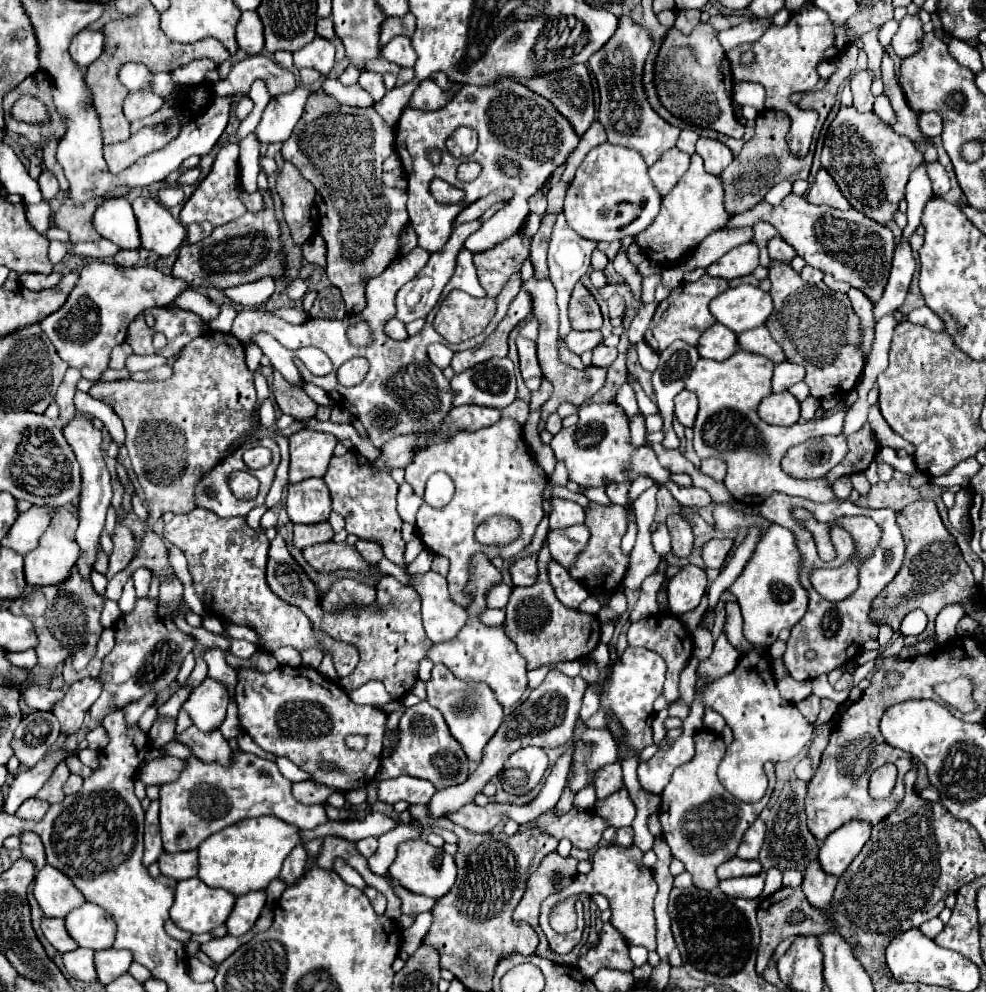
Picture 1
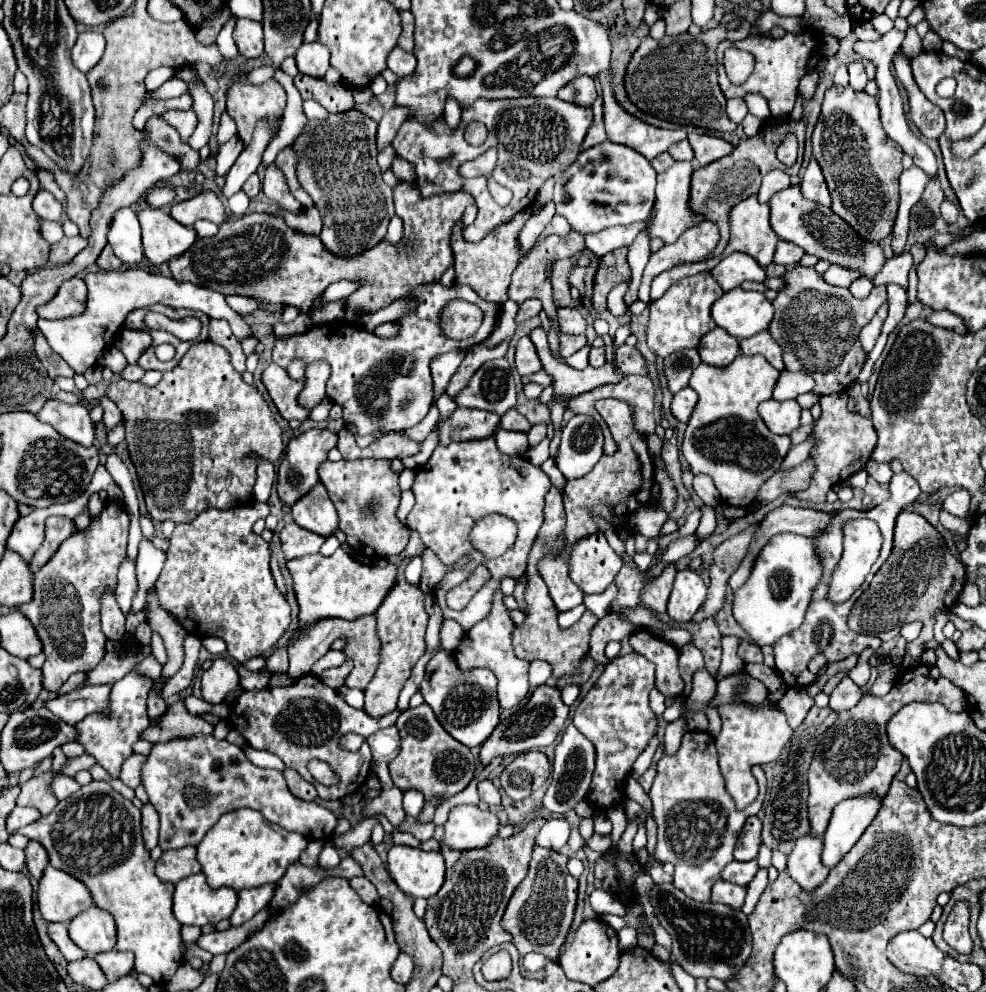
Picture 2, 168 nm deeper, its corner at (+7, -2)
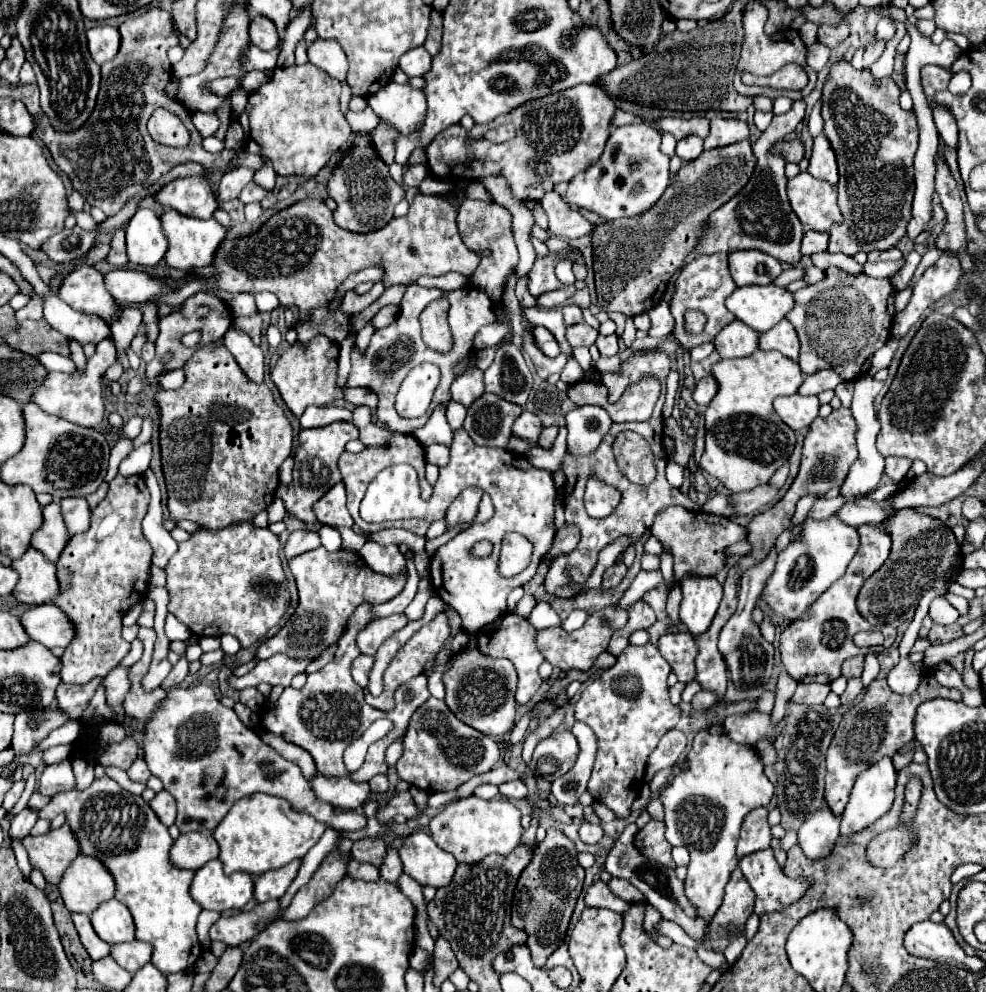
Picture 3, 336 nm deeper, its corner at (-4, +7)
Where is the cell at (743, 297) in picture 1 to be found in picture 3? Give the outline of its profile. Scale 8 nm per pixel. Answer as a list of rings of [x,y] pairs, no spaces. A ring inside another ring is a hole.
[[[777,285],[737,287],[727,297],[727,309],[743,323],[763,333],[775,327],[793,307],[793,293]]]

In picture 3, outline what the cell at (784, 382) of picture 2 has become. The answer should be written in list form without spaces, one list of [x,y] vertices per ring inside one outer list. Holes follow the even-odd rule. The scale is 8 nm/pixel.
[[[827,369],[827,371],[817,371],[813,375],[807,375],[803,385],[799,387],[799,395],[819,395],[821,391],[827,391],[827,389],[835,389],[839,383],[843,383],[843,379]]]

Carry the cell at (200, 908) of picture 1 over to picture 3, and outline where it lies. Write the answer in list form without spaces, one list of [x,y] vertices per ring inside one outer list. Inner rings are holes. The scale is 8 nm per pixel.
[[[215,859],[195,873],[191,895],[203,909],[241,909],[253,897],[253,877],[245,871],[225,875],[223,863]]]

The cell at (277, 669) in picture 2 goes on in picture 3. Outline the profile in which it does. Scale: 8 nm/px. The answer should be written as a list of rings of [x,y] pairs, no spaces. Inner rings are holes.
[[[323,547],[313,549],[305,555],[297,555],[297,559],[289,561],[289,569],[295,577],[299,603],[289,621],[267,641],[263,641],[255,653],[255,659],[269,659],[277,653],[283,653],[293,659],[319,659],[323,651],[337,645],[345,623],[351,611],[357,609],[365,599],[369,603],[385,603],[401,593],[405,587],[405,577],[385,577],[381,573],[371,571],[365,561],[355,551],[339,549],[335,553],[325,551]],[[325,619],[325,625],[323,625]]]

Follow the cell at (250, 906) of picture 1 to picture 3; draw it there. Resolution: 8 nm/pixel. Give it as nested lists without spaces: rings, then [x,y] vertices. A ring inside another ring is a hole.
[[[295,859],[281,869],[265,871],[263,875],[255,877],[255,899],[259,903],[269,899],[281,899],[287,887],[291,885],[291,881],[297,877],[299,867],[301,867],[301,859]]]

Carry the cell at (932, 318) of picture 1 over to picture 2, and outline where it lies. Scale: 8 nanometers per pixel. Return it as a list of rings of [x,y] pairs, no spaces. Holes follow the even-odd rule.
[[[932,312],[926,320],[938,328],[946,328],[946,330],[952,330],[958,334],[966,334],[962,320],[958,320],[958,316],[954,316],[952,312]]]

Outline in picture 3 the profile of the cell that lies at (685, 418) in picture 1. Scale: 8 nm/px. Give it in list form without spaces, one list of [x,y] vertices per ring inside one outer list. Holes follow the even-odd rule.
[[[711,375],[703,377],[703,379],[695,385],[695,393],[693,393],[695,403],[697,403],[697,405],[709,405],[711,399],[717,395],[717,389],[719,389],[719,387],[717,387],[715,377],[711,377]]]

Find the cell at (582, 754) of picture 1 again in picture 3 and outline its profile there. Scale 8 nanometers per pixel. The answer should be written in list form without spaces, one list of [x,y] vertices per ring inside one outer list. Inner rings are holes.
[[[575,723],[571,731],[573,731],[573,735],[577,735],[581,753],[579,753],[573,769],[569,773],[561,775],[559,779],[555,779],[553,787],[551,787],[553,797],[563,805],[577,803],[579,795],[583,791],[587,791],[589,771],[593,769],[593,759],[595,759],[595,753],[597,753],[597,747],[595,747],[597,743],[595,743],[593,731],[589,731],[589,727],[585,727],[583,723]]]

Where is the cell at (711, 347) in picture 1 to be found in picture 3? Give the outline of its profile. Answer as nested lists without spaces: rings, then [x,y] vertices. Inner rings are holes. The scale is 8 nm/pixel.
[[[733,321],[719,331],[713,343],[723,359],[749,357],[759,347],[759,333],[741,321]]]

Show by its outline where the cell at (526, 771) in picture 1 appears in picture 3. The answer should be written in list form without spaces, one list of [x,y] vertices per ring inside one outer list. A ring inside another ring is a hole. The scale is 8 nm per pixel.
[[[571,731],[551,733],[549,737],[541,739],[539,745],[535,747],[527,771],[545,781],[553,781],[565,775],[575,765],[577,755],[579,755],[579,743]]]

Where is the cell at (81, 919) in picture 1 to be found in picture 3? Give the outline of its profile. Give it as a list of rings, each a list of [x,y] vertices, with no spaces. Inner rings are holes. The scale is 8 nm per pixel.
[[[111,899],[105,905],[101,905],[91,915],[91,923],[95,933],[109,945],[135,939],[135,923],[131,911],[127,911],[127,907],[117,899]]]

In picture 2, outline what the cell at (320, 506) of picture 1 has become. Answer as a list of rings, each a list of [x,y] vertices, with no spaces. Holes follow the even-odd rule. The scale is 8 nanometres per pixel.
[[[320,482],[306,496],[296,500],[290,506],[290,512],[292,512],[294,522],[310,532],[330,536],[338,528],[336,508],[326,488]]]

